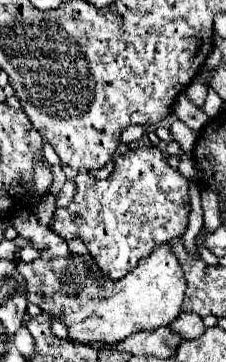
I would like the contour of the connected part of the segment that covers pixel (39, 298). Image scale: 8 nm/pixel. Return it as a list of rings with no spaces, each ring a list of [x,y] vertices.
[[[168,244],[156,246],[152,254],[142,258],[142,262],[138,262],[138,266],[122,280],[104,278],[98,266],[94,266],[92,270],[90,264],[78,254],[70,254],[70,262],[66,262],[66,258],[54,258],[54,262],[42,262],[42,258],[36,258],[32,262],[20,260],[16,268],[26,280],[28,302],[34,302],[38,308],[42,308],[42,312],[64,322],[68,328],[68,338],[76,344],[112,344],[112,342],[116,344],[128,338],[130,334],[168,326],[180,314],[184,290],[186,290],[184,272]]]

